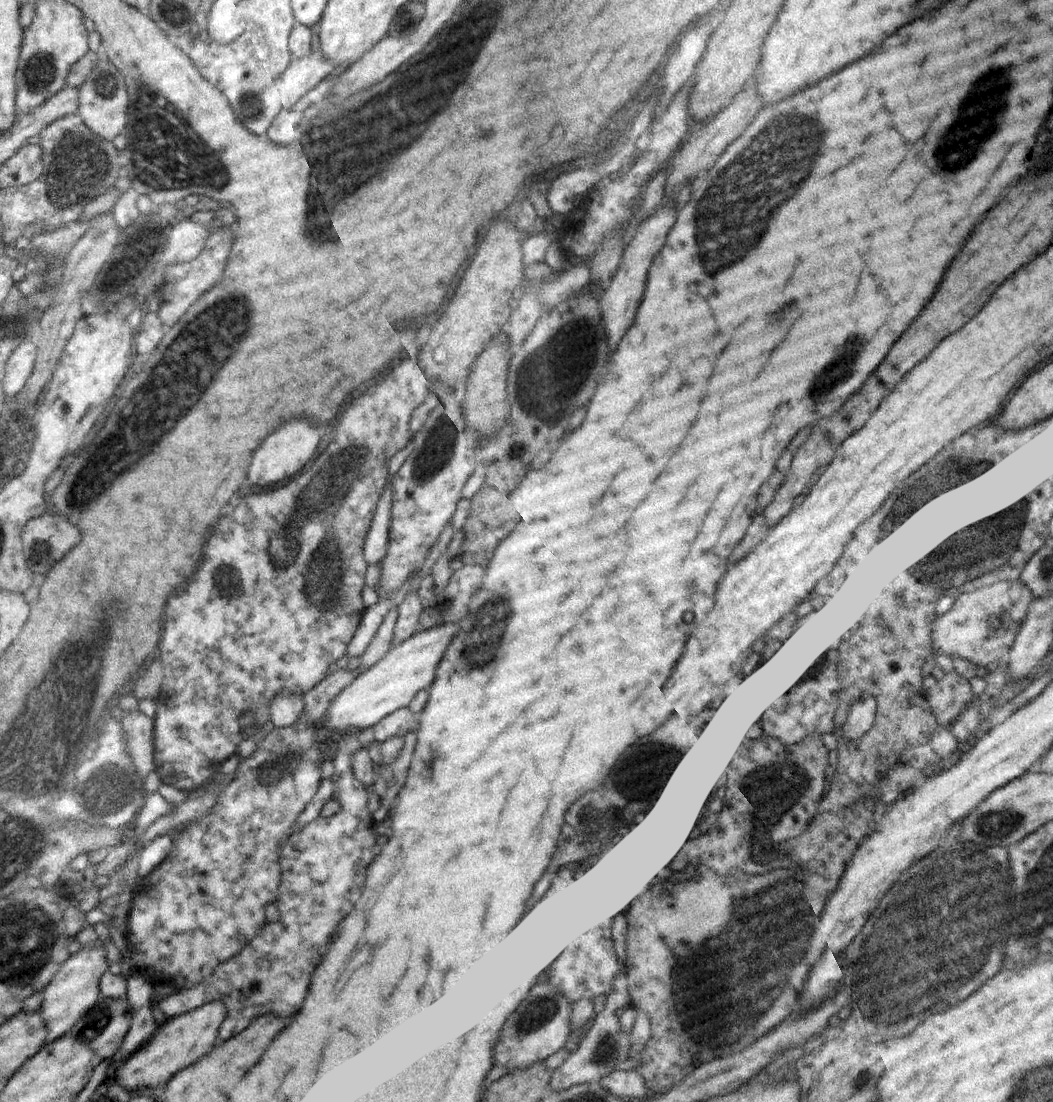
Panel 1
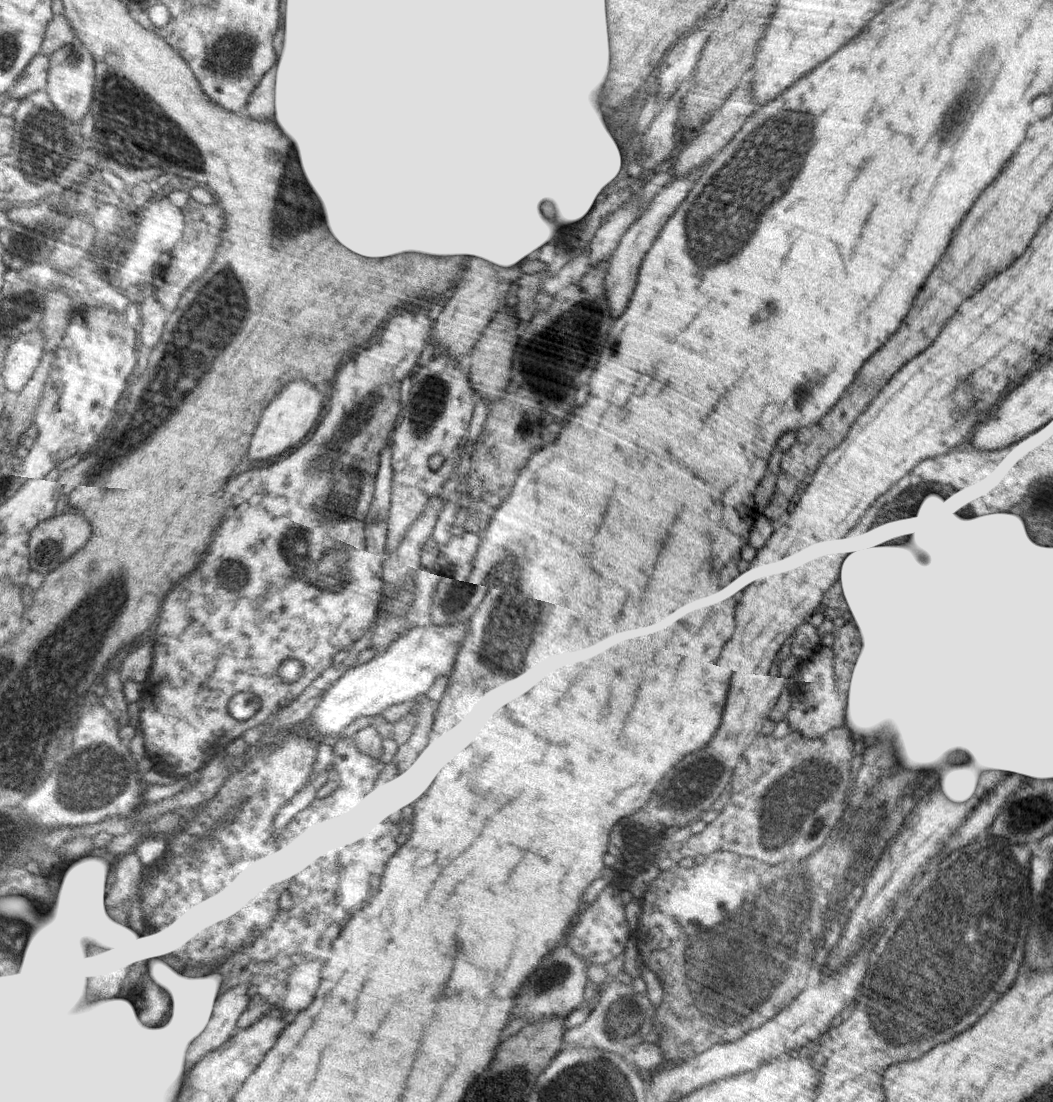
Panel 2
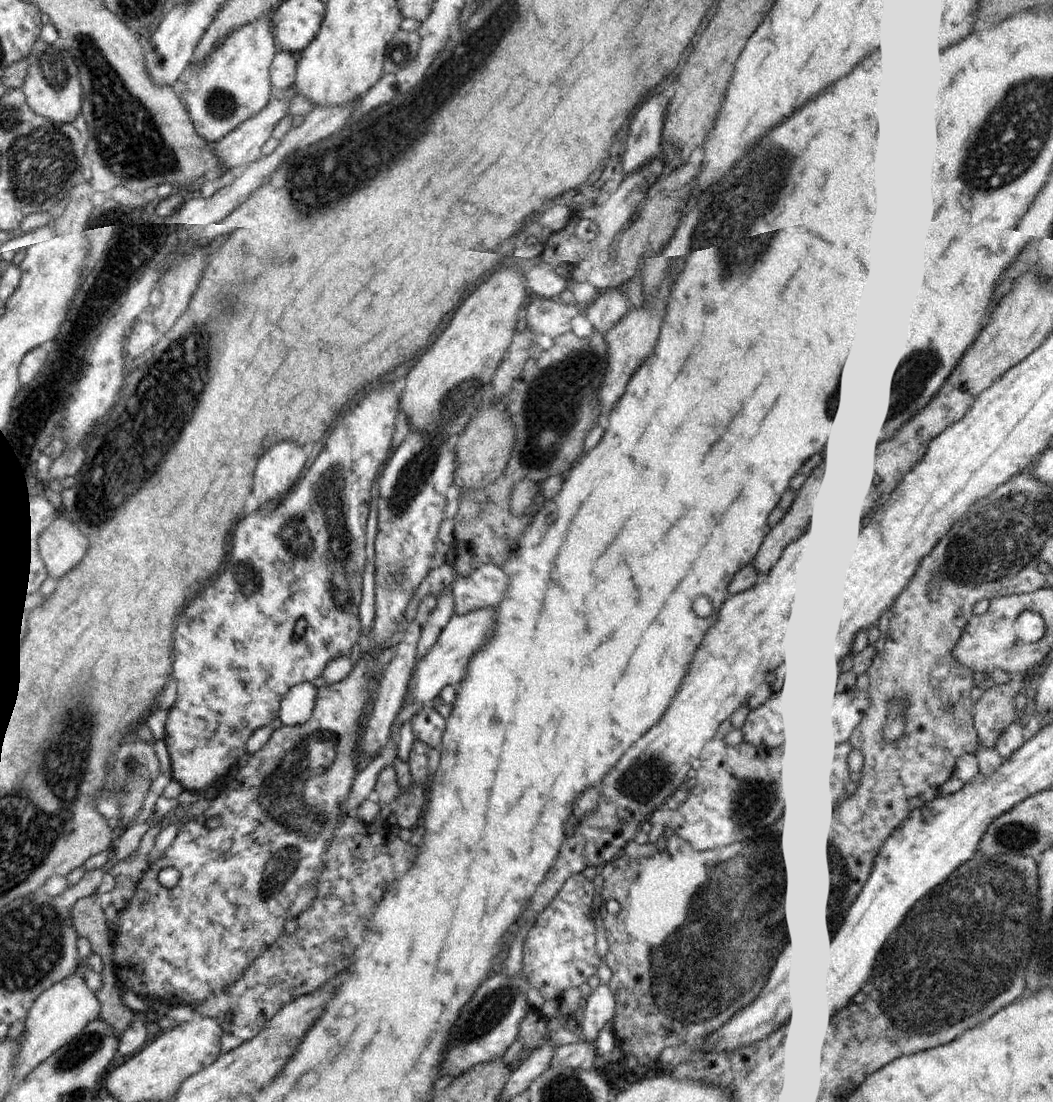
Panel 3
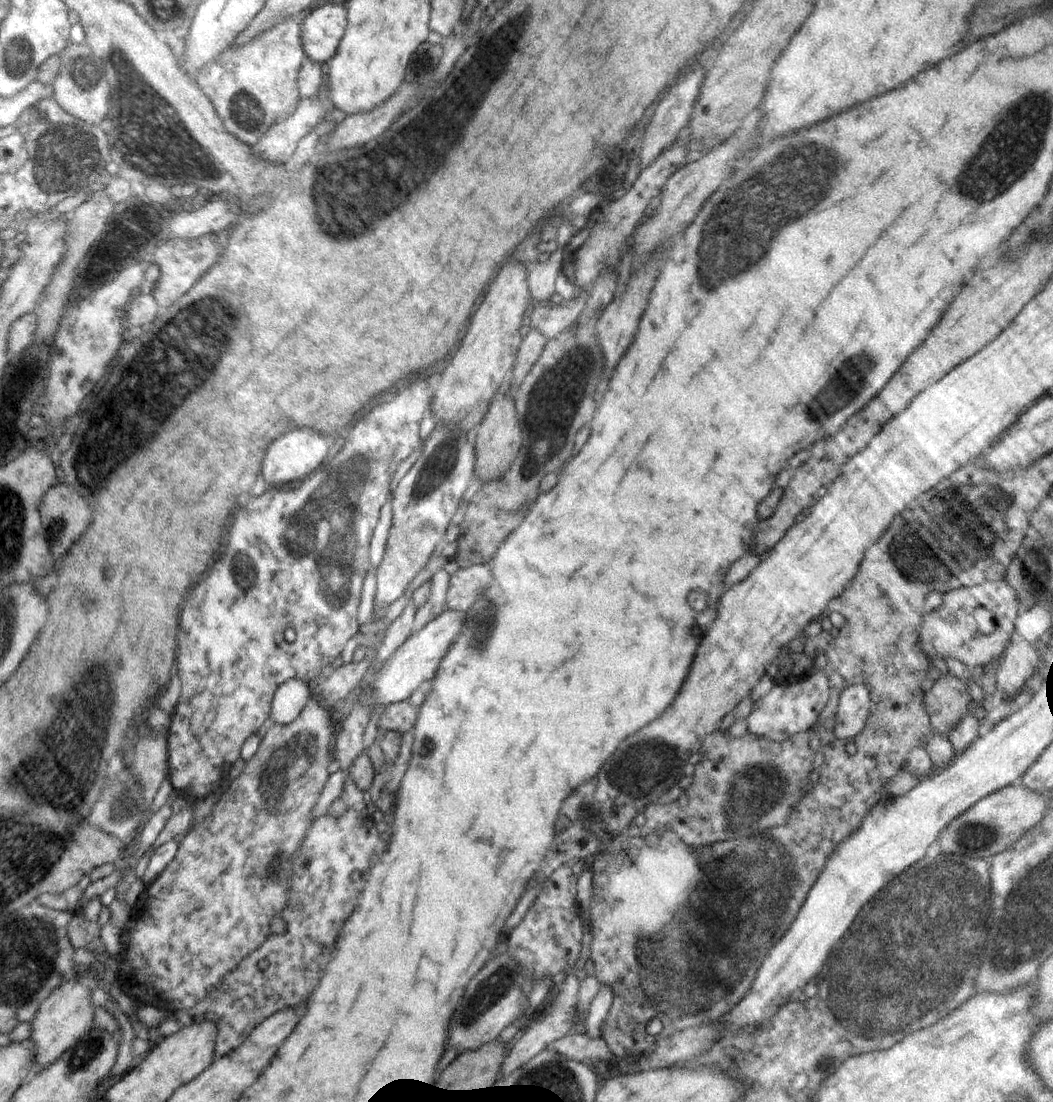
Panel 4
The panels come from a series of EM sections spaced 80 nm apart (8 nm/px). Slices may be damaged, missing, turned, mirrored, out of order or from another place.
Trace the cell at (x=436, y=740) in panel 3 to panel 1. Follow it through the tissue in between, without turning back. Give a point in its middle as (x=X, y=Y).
(x=400, y=723)

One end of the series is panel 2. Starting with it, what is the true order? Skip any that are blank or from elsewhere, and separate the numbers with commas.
2, 1, 4, 3

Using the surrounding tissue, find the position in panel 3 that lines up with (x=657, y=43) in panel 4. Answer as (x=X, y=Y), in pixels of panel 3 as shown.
(x=639, y=46)

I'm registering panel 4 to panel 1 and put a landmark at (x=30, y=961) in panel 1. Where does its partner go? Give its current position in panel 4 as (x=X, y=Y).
(x=29, y=978)

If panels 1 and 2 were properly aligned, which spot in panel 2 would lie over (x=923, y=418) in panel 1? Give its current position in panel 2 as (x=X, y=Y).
(x=895, y=443)

